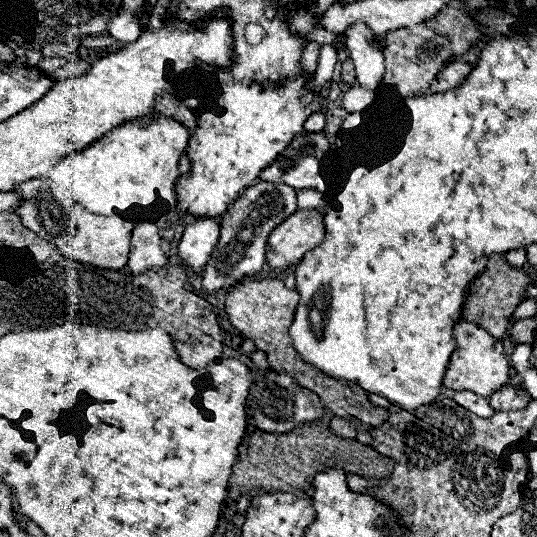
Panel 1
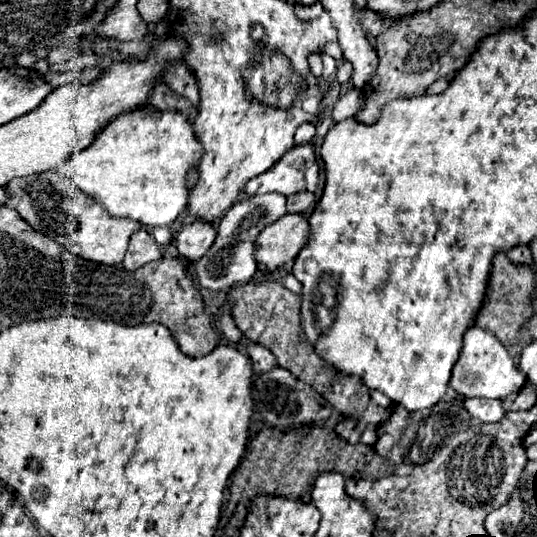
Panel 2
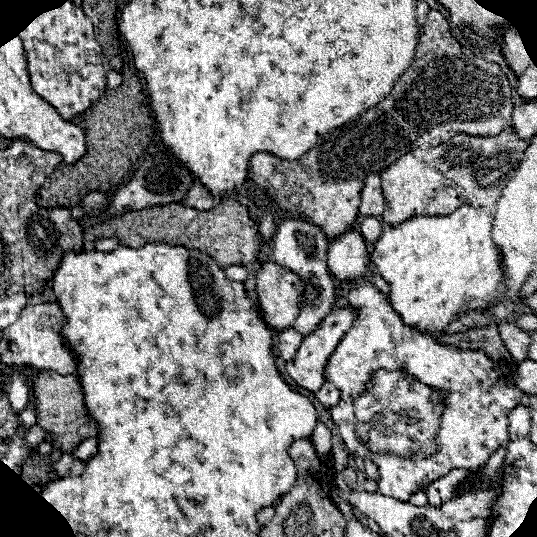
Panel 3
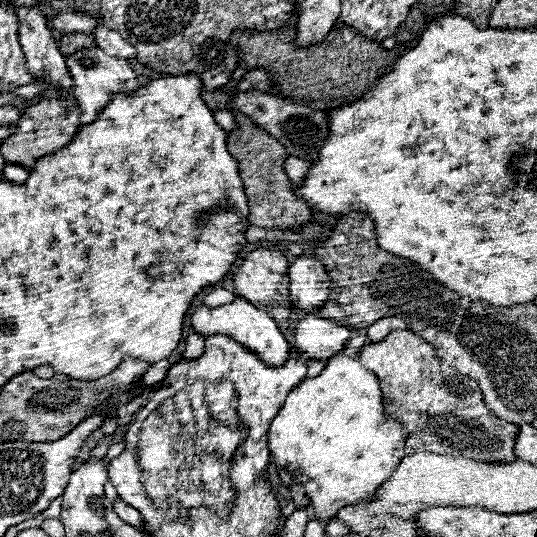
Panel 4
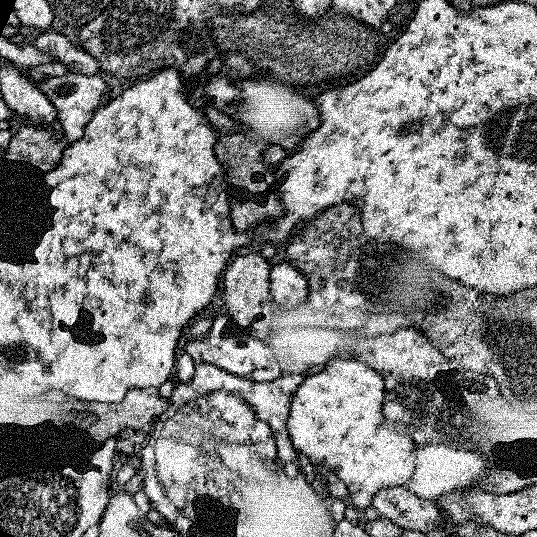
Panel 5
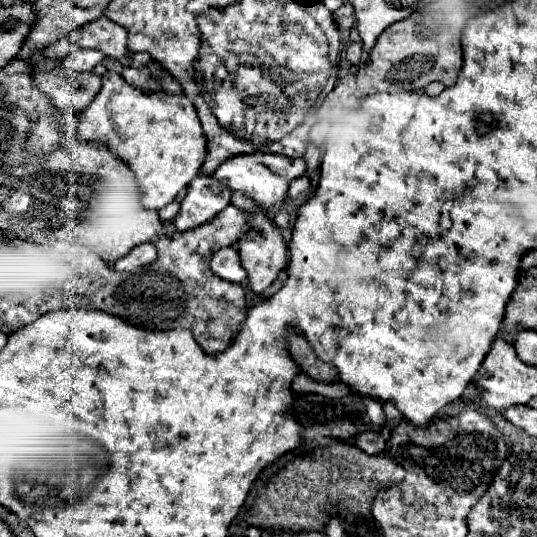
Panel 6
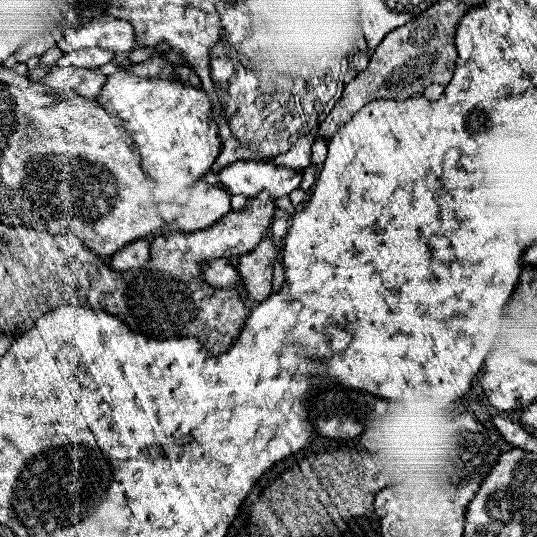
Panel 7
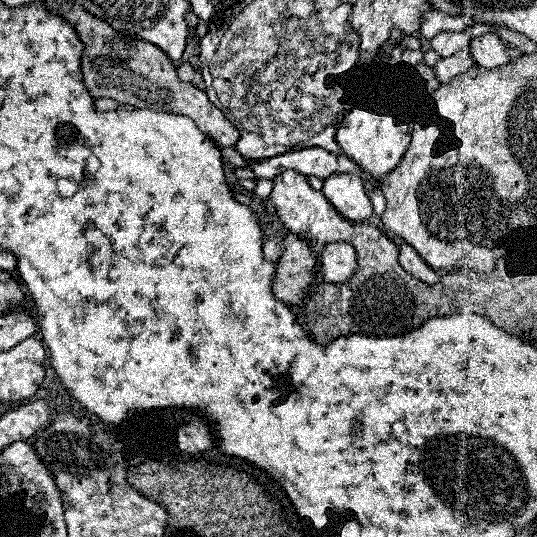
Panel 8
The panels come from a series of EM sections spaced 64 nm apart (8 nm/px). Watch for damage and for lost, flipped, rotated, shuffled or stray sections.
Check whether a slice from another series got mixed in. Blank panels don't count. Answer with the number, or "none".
none

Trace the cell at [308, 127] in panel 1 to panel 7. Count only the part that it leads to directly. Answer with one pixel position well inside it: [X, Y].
[309, 176]

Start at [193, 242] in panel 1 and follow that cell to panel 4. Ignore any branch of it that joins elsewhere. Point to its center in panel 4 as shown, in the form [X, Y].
[316, 336]

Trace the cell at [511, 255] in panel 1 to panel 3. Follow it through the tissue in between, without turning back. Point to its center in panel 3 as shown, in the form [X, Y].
[87, 449]

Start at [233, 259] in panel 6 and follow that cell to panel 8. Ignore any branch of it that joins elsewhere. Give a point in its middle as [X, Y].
[337, 264]

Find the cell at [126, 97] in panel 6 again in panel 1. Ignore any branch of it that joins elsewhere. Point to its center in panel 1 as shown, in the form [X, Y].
[133, 174]

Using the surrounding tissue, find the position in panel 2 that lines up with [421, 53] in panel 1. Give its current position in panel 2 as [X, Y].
[420, 57]

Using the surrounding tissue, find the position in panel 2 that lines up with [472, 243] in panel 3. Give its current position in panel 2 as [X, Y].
[103, 153]

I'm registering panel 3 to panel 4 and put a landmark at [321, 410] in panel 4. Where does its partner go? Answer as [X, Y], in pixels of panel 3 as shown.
[418, 279]

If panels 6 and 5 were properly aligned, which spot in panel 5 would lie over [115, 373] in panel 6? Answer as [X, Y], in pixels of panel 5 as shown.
[446, 206]

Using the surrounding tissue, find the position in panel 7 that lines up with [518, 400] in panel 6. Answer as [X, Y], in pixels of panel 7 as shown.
[519, 400]

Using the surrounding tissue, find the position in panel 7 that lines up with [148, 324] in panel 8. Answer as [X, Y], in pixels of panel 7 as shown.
[384, 319]

